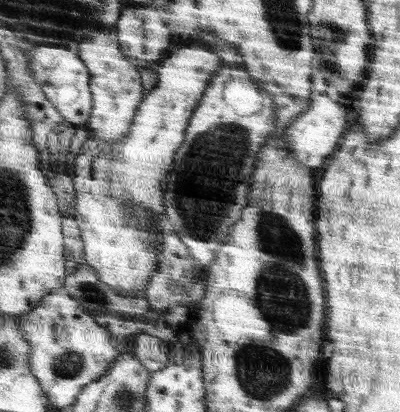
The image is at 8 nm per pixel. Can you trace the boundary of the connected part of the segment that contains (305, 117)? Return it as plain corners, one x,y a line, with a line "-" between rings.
318,95
318,97
314,97
312,107
288,126
285,140
291,153
300,163
308,165
316,173
323,173
321,167
326,165
330,155
334,155
336,147
340,145
342,135
348,129
348,123
350,123
348,109
342,103
334,101
328,95

